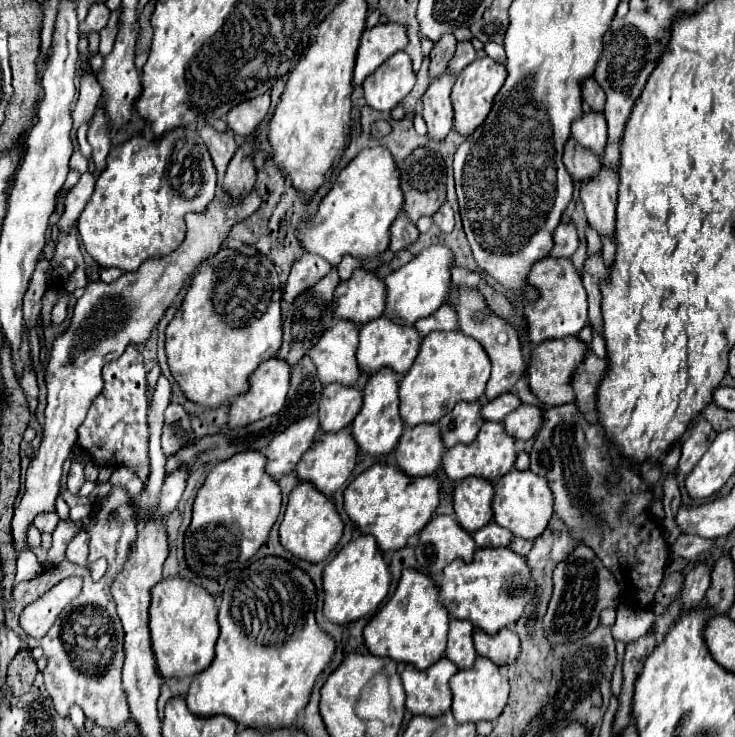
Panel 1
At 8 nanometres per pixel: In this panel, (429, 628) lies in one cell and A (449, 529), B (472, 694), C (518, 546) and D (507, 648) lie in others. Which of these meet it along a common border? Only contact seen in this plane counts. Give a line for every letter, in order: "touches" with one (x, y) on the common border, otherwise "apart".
A: touches (426, 573)
B: apart
C: apart
D: apart

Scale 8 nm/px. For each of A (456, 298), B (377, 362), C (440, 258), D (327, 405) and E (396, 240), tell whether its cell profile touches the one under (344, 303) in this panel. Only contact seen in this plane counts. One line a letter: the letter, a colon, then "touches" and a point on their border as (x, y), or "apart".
A: apart
B: touches (371, 320)
C: touches (385, 296)
D: apart
E: apart

